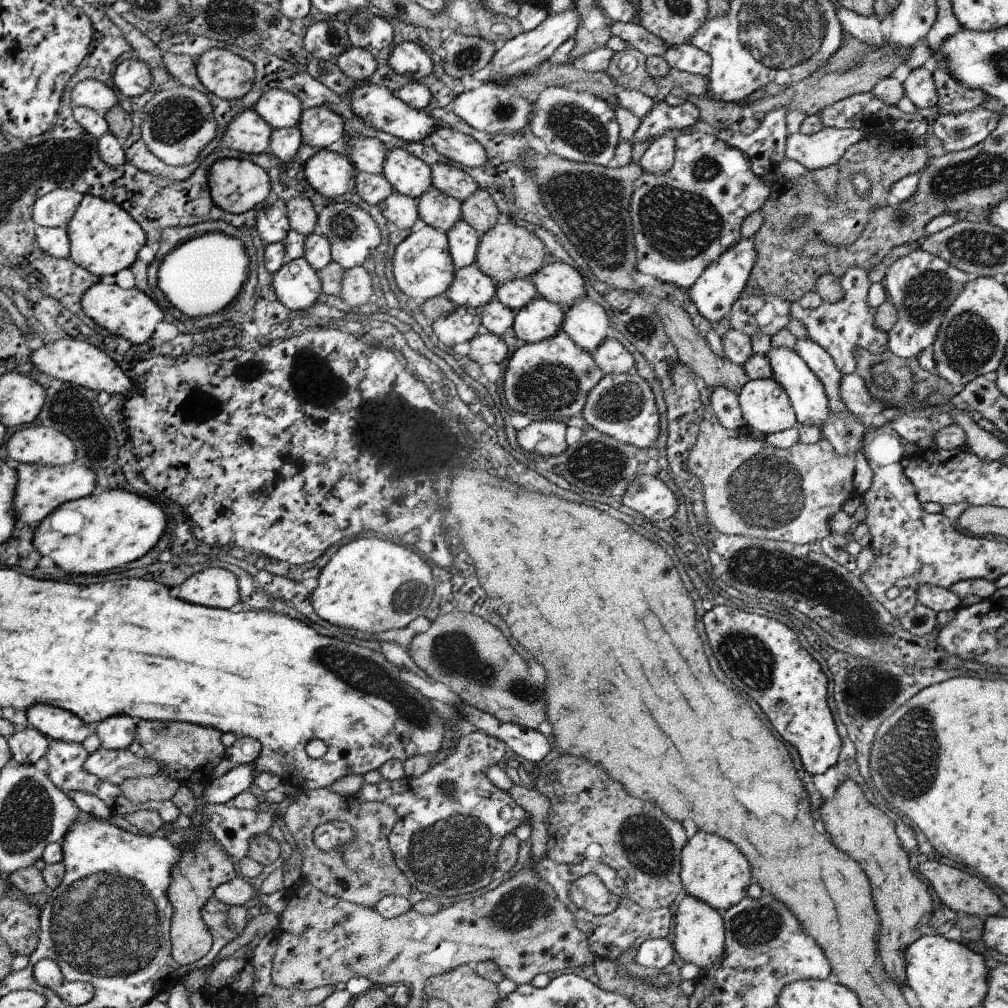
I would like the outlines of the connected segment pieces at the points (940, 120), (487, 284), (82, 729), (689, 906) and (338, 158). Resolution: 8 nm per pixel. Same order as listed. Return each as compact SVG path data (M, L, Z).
M982 106L961 113L940 115L930 127L946 152L963 151L982 142L996 127L1001 113Z
M476 263L455 270L455 277L444 296L458 307L477 311L495 296L497 282L486 276Z
M31 706L25 713L30 727L40 731L49 740L81 743L93 731L92 726L60 707Z
M683 894L679 898L673 913L676 916L673 947L683 962L697 964L701 969L719 965L726 940L722 913L700 901L699 898L688 894Z
M322 149L317 150L310 159L305 162L303 170L304 178L312 185L312 188L324 195L327 199L338 198L346 192L353 192L355 190L355 178L358 171L355 170L354 165L348 160L344 154L335 153L332 150Z

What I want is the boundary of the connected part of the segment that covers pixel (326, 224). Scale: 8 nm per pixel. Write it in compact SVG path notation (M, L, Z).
M329 202L318 213L318 232L330 242L331 255L334 261L344 269L362 265L370 256L375 255L374 249L380 244L380 230L372 216L364 212L364 206L350 202Z

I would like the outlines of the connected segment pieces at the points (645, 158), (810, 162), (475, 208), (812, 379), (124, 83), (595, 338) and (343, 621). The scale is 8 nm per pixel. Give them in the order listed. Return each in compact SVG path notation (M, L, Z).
M670 136L657 137L640 158L639 165L644 172L664 174L672 169L675 162L675 139Z
M823 127L813 135L792 133L786 139L785 156L799 162L808 171L825 169L838 165L848 146L864 135L856 129L838 127Z
M476 189L466 200L461 201L462 220L466 221L477 233L483 235L497 223L496 216L500 213L497 204L487 190Z
M780 347L770 349L766 355L768 355L772 367L772 379L780 383L789 396L798 425L821 429L828 420L830 408L824 385L820 382L820 379L808 368L804 359L800 358L796 351Z
M134 57L122 61L113 74L114 86L126 96L140 96L144 94L152 82L150 68L140 58Z
M584 297L564 313L561 329L590 354L610 334L609 316L602 305Z
M358 538L356 542L344 544L321 570L318 586L312 592L312 606L314 612L330 624L376 634L392 628L404 628L418 616L424 615L432 602L434 586L430 566L410 548L380 538Z

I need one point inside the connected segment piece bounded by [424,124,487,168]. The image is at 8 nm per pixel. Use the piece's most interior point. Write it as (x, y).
(462, 149)

